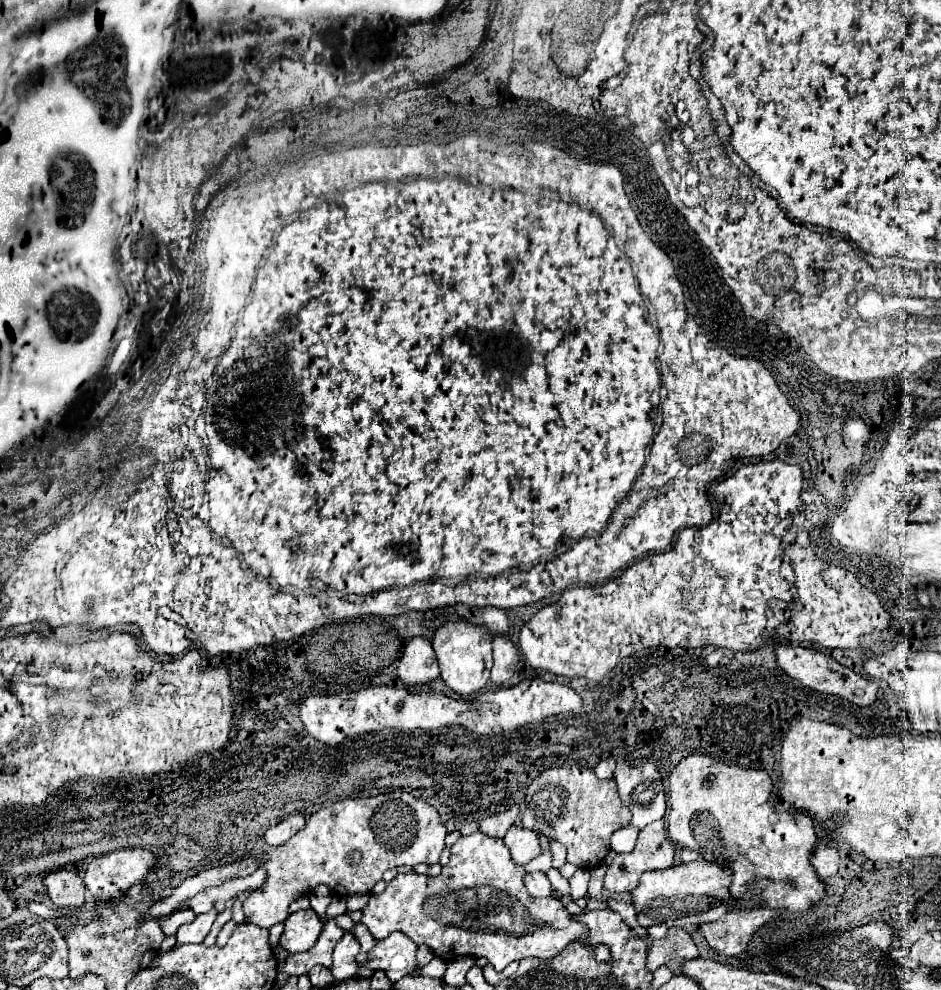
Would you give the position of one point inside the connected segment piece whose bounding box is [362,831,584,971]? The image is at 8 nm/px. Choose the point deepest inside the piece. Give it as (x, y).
(485, 911)

